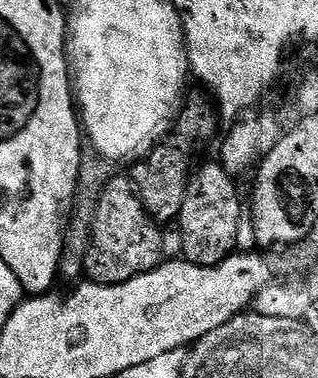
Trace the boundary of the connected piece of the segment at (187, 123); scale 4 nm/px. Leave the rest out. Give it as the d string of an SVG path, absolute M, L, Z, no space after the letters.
M198 90L186 97L181 111L165 139L156 144L147 156L134 161L129 179L139 193L139 201L156 224L164 226L171 221L178 221L181 206L185 206L185 194L191 184L191 177L200 163L203 151L220 135L221 117L219 109L206 91Z

